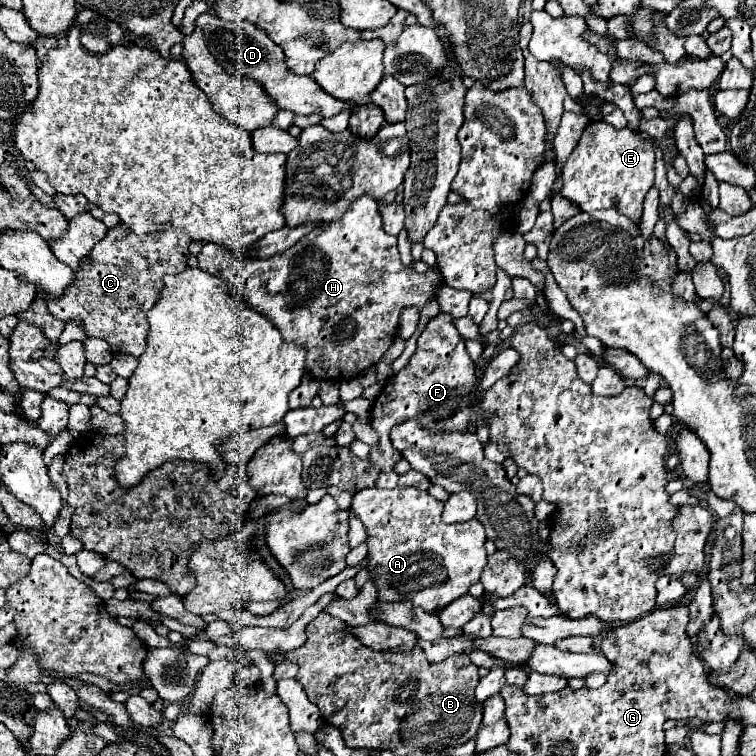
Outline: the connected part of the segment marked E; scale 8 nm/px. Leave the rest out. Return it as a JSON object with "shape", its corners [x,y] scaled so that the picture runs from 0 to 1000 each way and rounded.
{"shape":[[[798,159],[782,161],[771,177],[755,209],[745,220],[745,254],[742,259],[761,267],[771,280],[787,280],[795,275],[819,275],[840,296],[848,294],[851,265],[864,246],[866,198],[864,188],[848,183],[832,169],[813,169]]]}

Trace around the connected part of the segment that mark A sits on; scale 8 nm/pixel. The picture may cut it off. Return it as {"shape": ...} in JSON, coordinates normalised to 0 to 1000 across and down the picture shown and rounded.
{"shape":[[[525,643],[520,648],[504,648],[504,646],[483,646],[478,651],[472,651],[467,656],[467,667],[464,667],[464,677],[472,680],[472,685],[483,693],[485,698],[485,717],[488,717],[488,751],[491,751],[491,765],[499,767],[501,772],[501,794],[507,796],[528,796],[528,794],[544,794],[546,802],[557,802],[562,810],[575,812],[578,807],[589,804],[591,799],[597,799],[602,791],[618,786],[620,775],[634,770],[634,759],[639,754],[639,749],[644,746],[644,733],[642,733],[642,701],[639,693],[634,688],[620,688],[620,690],[604,690],[604,693],[589,693],[583,688],[583,677],[586,677],[586,664],[575,661],[567,651],[562,648],[552,648],[546,643]]]}

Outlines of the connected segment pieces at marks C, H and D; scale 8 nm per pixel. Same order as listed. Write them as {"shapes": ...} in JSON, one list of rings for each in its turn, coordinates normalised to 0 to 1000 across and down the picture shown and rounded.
{"shapes":[[[[155,296],[126,323],[118,344],[99,357],[102,370],[91,376],[91,386],[81,397],[60,397],[62,407],[75,423],[86,429],[102,426],[112,442],[142,450],[144,463],[152,468],[168,466],[184,474],[194,458],[194,413],[216,384],[216,365],[237,362],[247,354],[250,320],[253,315],[234,299],[181,312],[165,296]]],[[[478,259],[478,265],[462,270],[462,280],[456,280],[451,291],[414,302],[414,307],[401,312],[388,328],[382,328],[382,333],[358,339],[356,344],[332,344],[282,320],[269,323],[261,344],[266,357],[292,362],[308,386],[319,389],[340,413],[356,418],[377,450],[406,460],[406,492],[414,500],[440,505],[472,500],[475,489],[480,492],[499,481],[525,444],[530,410],[541,405],[557,410],[567,397],[578,394],[578,386],[586,378],[586,365],[578,352],[554,362],[530,347],[525,312],[515,312],[507,304],[499,267],[488,265],[488,259]]],[[[266,19],[258,26],[261,37],[269,37],[271,58],[276,69],[284,74],[284,79],[298,90],[298,95],[306,95],[308,101],[329,101],[337,108],[348,114],[353,127],[372,143],[385,146],[390,151],[425,151],[425,153],[443,153],[451,146],[464,146],[467,138],[451,135],[440,127],[435,127],[430,119],[422,116],[422,111],[409,101],[393,101],[382,95],[377,85],[374,66],[356,53],[356,48],[343,40],[340,34],[329,29],[298,29],[282,19]]]]}

